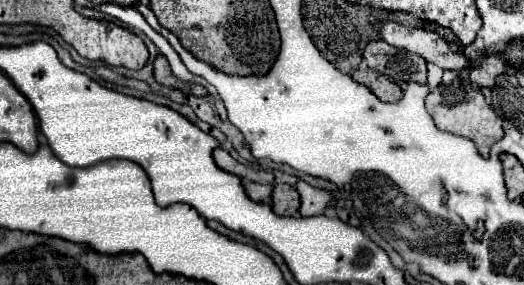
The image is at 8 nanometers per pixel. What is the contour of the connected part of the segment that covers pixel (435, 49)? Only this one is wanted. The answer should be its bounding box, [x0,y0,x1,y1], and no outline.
[380,22,472,72]

